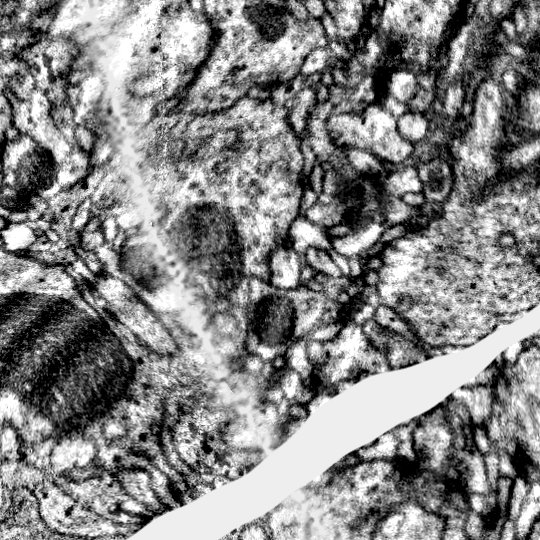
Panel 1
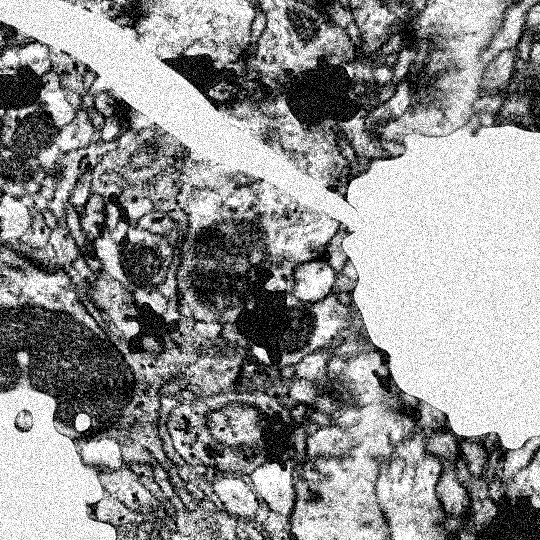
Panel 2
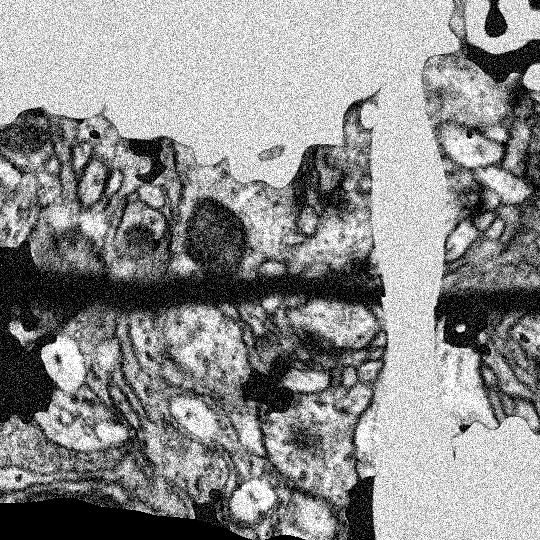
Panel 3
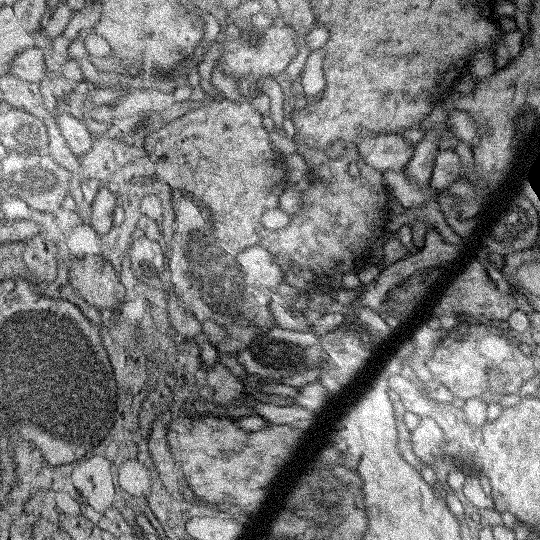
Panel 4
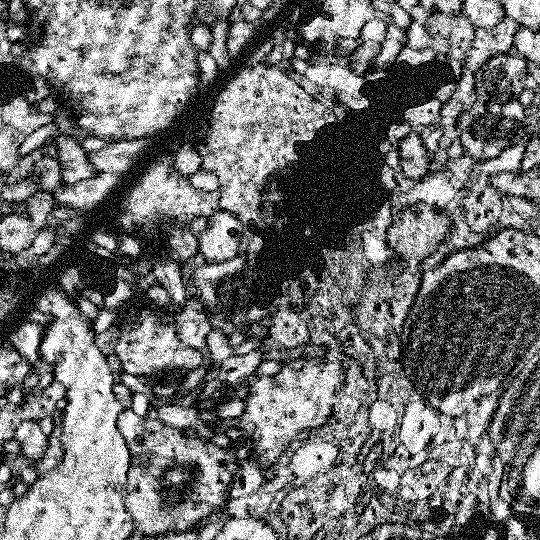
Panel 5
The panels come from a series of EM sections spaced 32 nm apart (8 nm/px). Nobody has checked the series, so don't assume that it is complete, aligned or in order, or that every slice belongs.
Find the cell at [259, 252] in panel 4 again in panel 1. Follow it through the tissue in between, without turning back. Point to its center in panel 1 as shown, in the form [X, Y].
[285, 266]

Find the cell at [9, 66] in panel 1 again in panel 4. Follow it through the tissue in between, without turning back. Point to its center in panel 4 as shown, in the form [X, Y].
[30, 67]

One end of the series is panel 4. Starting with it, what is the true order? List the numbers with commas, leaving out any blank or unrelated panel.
4, 5, 3, 2, 1

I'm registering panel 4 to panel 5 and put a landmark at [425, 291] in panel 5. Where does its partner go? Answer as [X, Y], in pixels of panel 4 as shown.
[98, 342]

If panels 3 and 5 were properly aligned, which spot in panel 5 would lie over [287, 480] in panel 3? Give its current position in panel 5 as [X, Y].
[203, 522]

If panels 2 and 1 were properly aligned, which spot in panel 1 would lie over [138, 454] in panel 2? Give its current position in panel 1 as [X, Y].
[125, 460]

